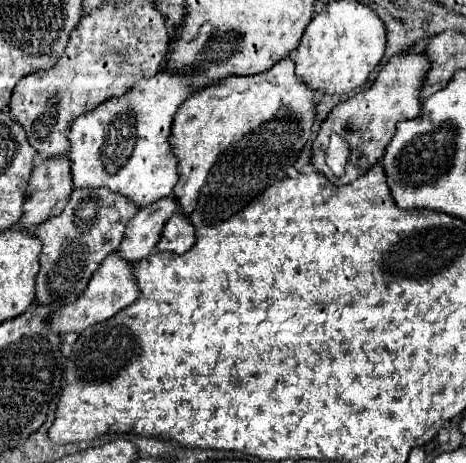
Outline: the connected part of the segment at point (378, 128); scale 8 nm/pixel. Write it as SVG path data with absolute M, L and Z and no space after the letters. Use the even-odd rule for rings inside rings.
M423 52L397 54L379 70L371 88L367 88L367 90L351 96L349 100L337 104L329 112L329 116L323 120L323 124L317 132L317 138L313 140L313 146L311 146L313 168L317 172L325 174L327 180L331 180L333 184L341 186L341 184L349 184L349 182L357 180L371 166L375 166L383 158L387 142L391 140L391 136L395 136L395 124L399 120L411 120L419 114L419 110L421 110L419 90L423 86L423 76L427 70L429 70L429 60ZM331 134L345 138L349 144L349 158L345 164L345 174L341 178L333 176L333 172L325 164L325 148L329 144Z

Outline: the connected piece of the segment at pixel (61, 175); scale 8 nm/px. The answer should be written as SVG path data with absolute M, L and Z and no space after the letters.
M65 154L39 162L29 178L19 226L23 230L31 230L51 216L57 216L63 212L71 192L71 170Z

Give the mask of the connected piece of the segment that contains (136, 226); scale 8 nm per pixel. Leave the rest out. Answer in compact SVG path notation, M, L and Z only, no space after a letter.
M171 196L141 208L127 224L127 232L123 244L119 244L117 248L117 254L131 264L137 264L145 256L149 256L161 238L161 230L165 222L175 212L179 212L179 206Z

